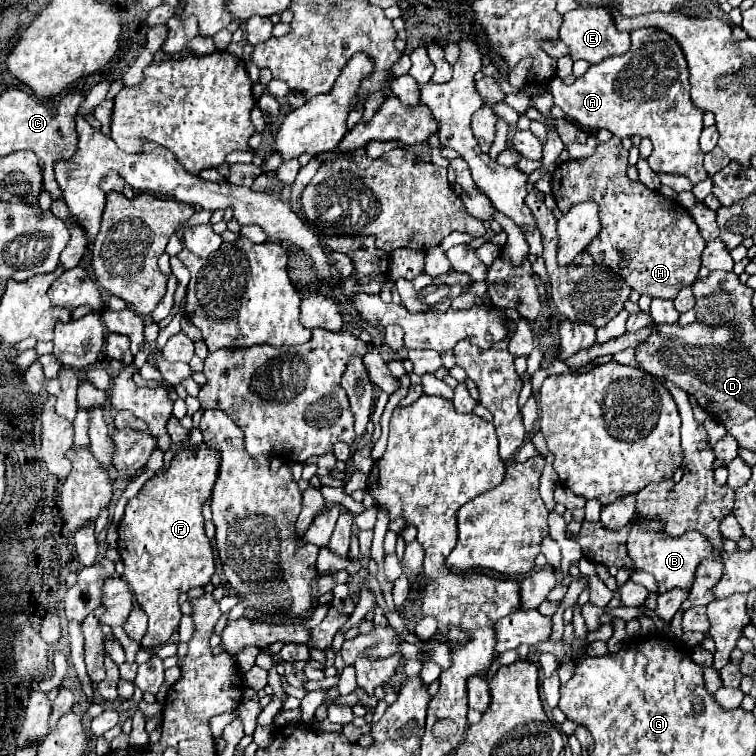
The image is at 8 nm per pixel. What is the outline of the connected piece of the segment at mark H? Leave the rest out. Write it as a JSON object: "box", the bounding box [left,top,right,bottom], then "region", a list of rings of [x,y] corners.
{"box":[551,137,705,299],"region":[[[611,137],[611,141],[599,143],[595,153],[587,159],[563,161],[561,165],[557,165],[551,183],[553,197],[563,213],[567,213],[571,205],[583,201],[593,201],[599,205],[601,233],[583,251],[587,251],[595,263],[603,263],[613,269],[619,277],[627,281],[631,289],[649,297],[675,299],[683,287],[691,287],[691,283],[697,281],[697,273],[701,269],[701,253],[705,247],[697,223],[677,201],[669,201],[659,191],[651,191],[643,183],[635,183],[627,177],[627,151],[623,149],[621,139]]]}

